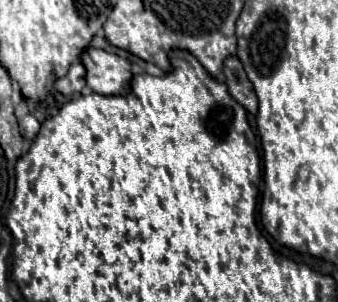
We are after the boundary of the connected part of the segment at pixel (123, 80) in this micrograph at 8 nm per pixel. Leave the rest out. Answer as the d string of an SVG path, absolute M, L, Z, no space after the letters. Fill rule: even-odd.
M89 49L83 55L87 69L87 85L99 95L129 93L129 81L133 77L131 63L125 57L107 53L103 49Z

